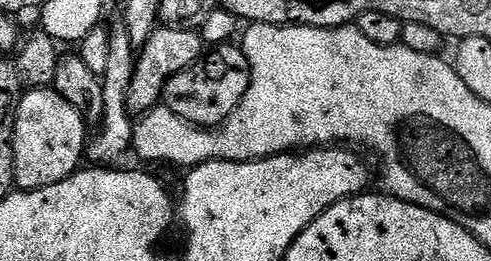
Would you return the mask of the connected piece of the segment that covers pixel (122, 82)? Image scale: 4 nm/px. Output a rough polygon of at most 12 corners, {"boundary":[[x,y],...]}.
{"boundary":[[124,24],[107,33],[101,123],[87,145],[113,167],[133,147],[125,105],[135,46]]}

